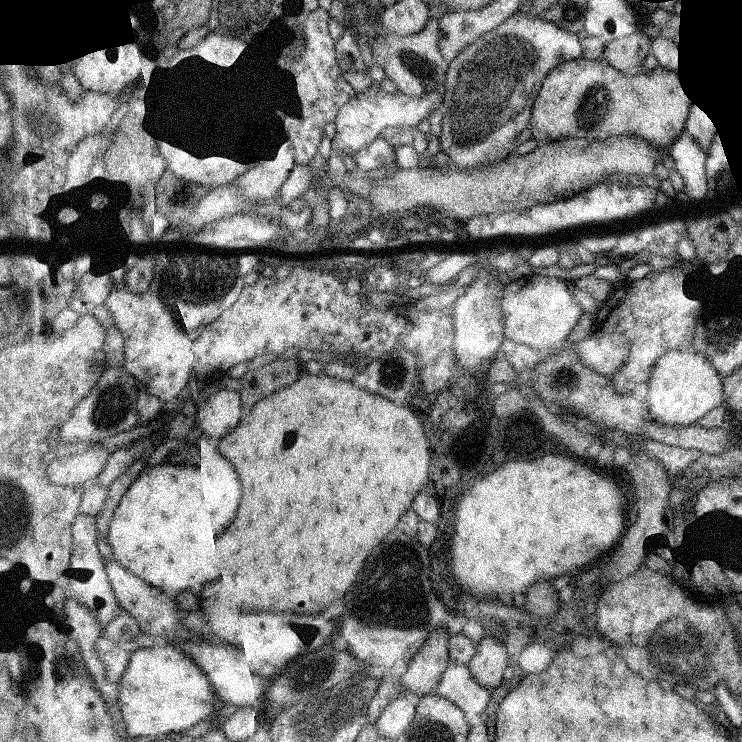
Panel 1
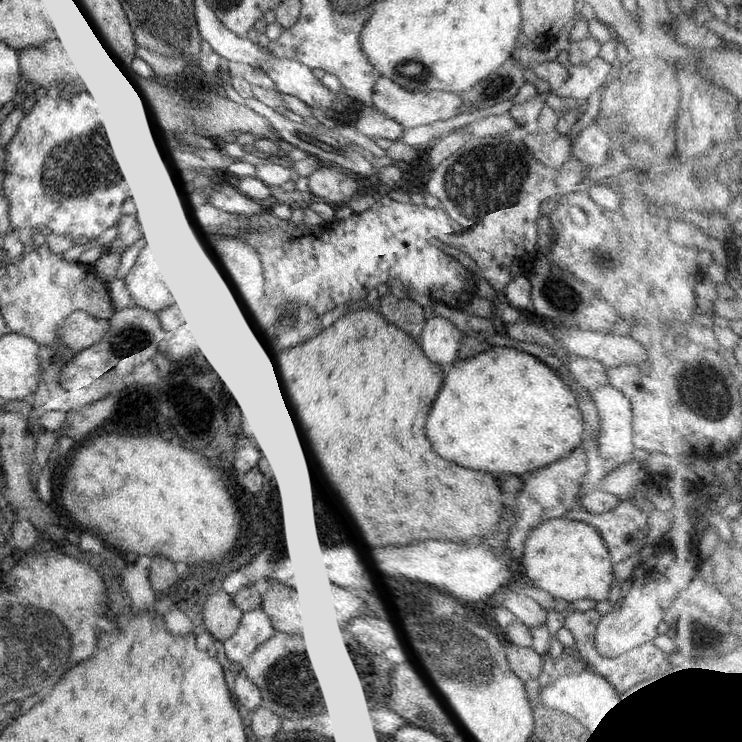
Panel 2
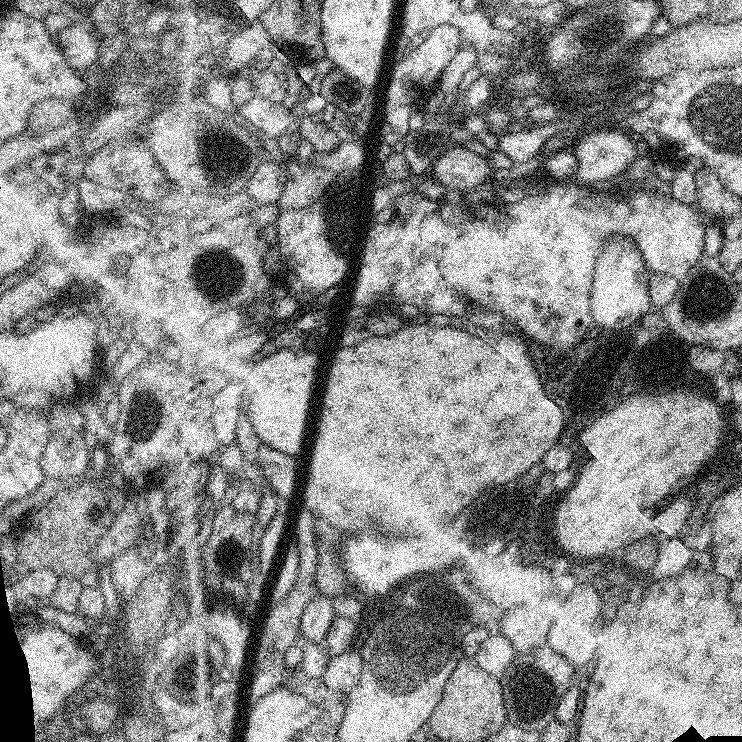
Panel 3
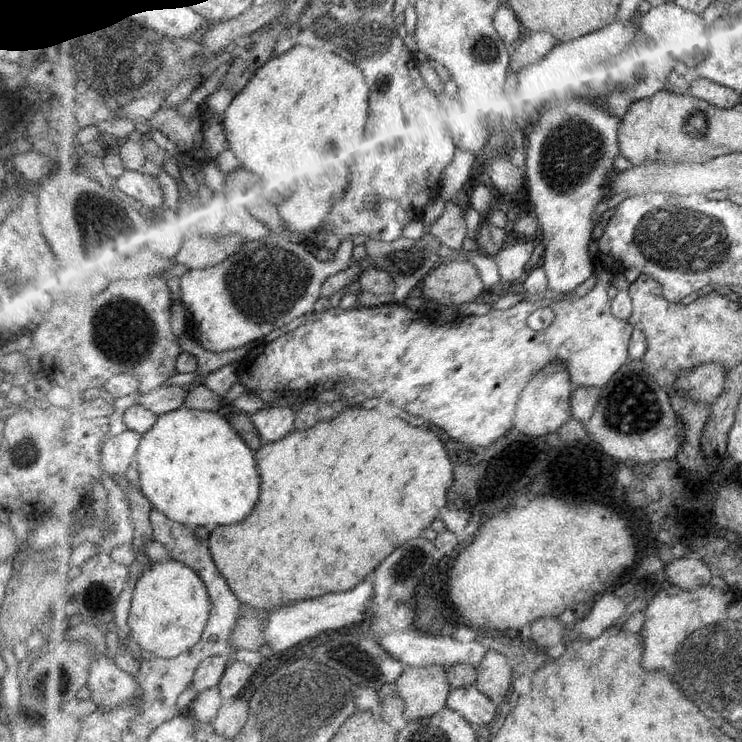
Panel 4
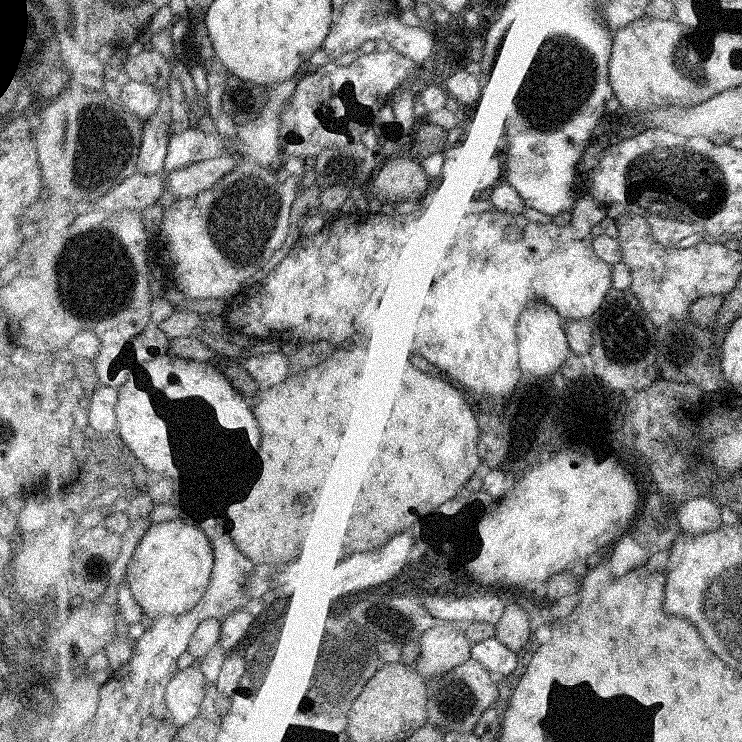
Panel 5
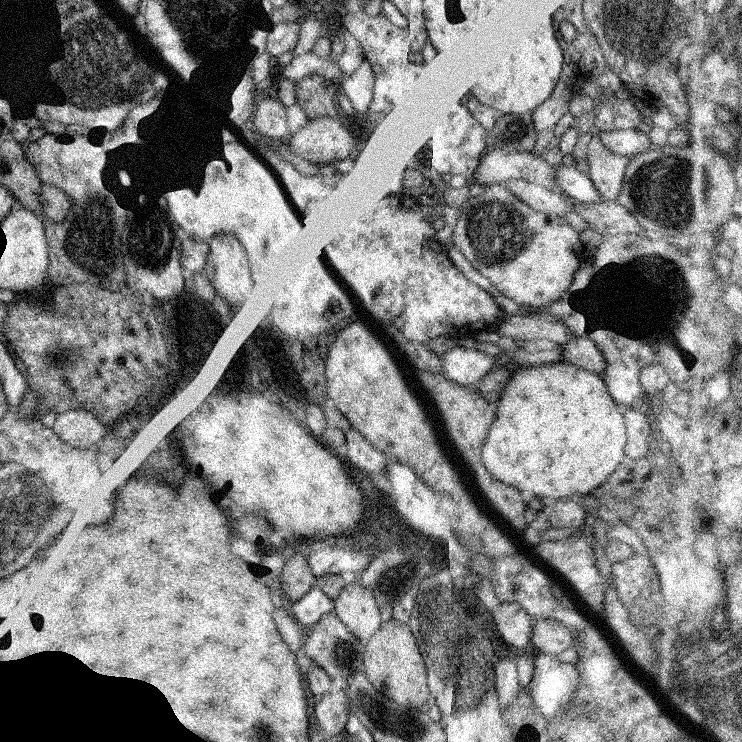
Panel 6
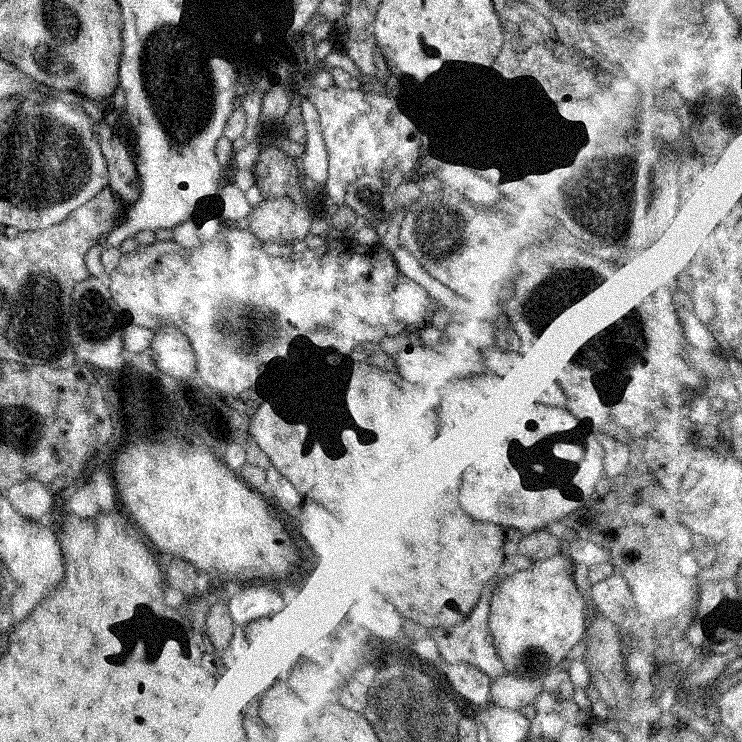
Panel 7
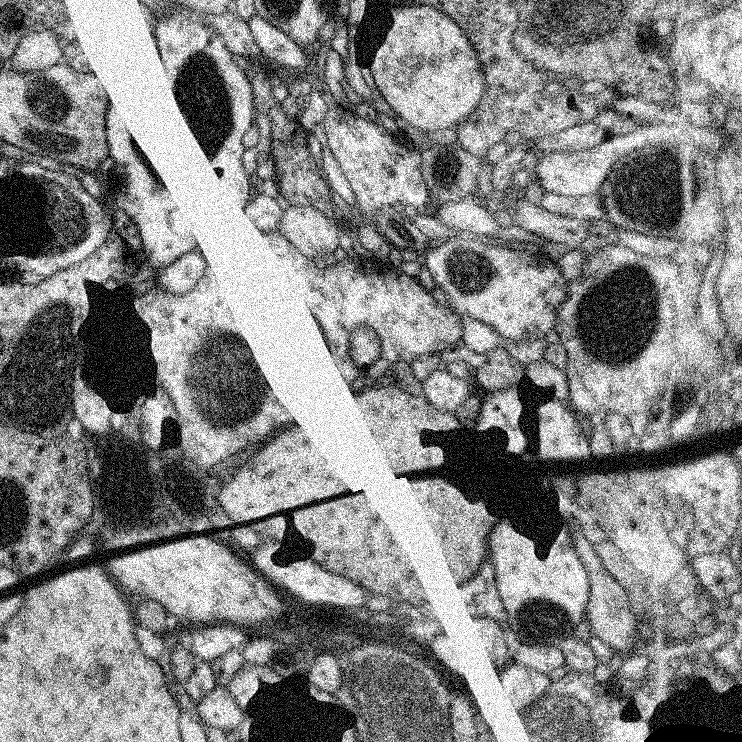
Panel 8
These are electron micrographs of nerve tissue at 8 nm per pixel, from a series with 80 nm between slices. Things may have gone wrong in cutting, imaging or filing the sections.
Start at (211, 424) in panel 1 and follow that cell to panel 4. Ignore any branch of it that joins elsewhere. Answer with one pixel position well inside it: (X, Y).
(273, 423)

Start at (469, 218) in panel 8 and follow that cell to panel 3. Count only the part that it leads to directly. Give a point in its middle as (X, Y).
(304, 187)

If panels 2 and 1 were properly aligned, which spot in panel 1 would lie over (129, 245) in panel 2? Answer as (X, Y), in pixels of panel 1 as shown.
(573, 275)

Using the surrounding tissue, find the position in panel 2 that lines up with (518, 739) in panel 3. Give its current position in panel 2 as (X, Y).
(315, 730)

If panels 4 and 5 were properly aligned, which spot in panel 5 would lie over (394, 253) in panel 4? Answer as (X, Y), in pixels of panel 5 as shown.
(343, 159)

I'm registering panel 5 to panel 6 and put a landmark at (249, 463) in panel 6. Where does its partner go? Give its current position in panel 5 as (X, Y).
(565, 525)

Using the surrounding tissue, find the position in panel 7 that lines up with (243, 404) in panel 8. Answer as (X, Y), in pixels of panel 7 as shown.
(262, 348)

